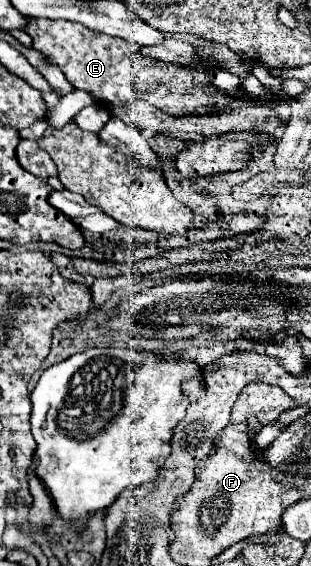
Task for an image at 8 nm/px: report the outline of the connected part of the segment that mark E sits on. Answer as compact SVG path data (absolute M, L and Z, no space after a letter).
M28 18L26 32L32 36L32 46L44 52L52 62L60 66L66 74L66 80L74 88L90 90L94 98L100 102L118 106L134 100L148 100L152 106L160 108L160 112L170 116L184 114L214 114L220 112L222 106L228 104L226 92L218 90L208 74L200 74L180 64L166 64L140 54L136 44L124 42L122 38L112 38L102 32L88 30L76 22L64 20L44 20L44 18Z

